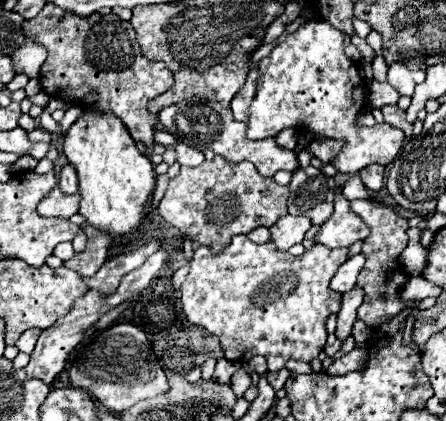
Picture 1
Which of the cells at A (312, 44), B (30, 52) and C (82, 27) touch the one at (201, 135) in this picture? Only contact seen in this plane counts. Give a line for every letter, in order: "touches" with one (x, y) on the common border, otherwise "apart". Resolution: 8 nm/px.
A: touches (252, 139)
B: apart
C: touches (159, 120)

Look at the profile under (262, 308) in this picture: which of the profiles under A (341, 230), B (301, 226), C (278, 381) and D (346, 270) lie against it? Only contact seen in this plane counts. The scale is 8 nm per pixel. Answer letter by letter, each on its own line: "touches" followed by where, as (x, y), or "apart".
A: touches (330, 247)
B: touches (277, 247)
C: touches (275, 371)
D: touches (333, 276)

